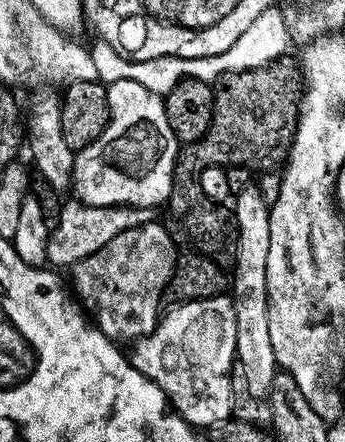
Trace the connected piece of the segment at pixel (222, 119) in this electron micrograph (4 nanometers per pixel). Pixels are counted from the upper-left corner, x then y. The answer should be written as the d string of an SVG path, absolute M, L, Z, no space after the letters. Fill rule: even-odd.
M284 57L266 67L227 71L214 80L210 129L198 141L179 148L174 176L176 184L166 204L168 212L162 218L162 226L168 230L177 248L206 255L225 269L233 266L236 257L233 212L206 197L200 186L193 184L199 180L202 169L249 167L252 171L268 171L271 167L279 168L287 160L288 148L296 136L298 96L302 91L301 72L293 60L292 63ZM232 82L240 83L244 99L232 99L232 91L228 88L228 83ZM188 183L192 183L192 187Z

